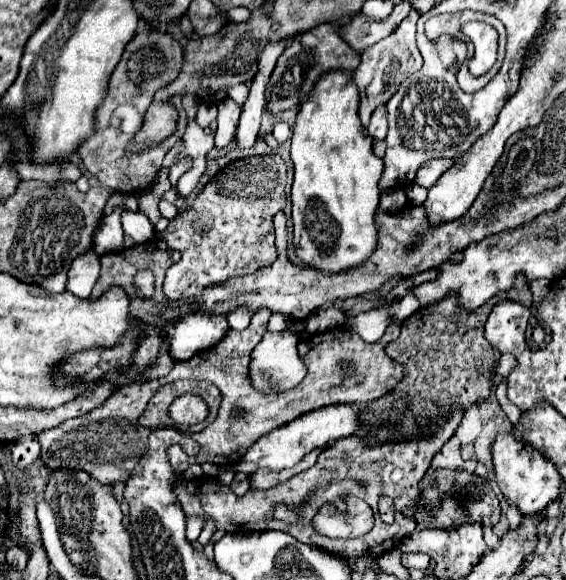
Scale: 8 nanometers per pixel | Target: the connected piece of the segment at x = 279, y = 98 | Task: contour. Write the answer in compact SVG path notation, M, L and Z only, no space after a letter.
M323 23L323 25L317 25L309 31L293 37L291 45L287 45L283 55L279 57L277 67L269 79L269 87L265 91L265 101L267 101L265 107L271 113L281 113L281 111L291 109L297 103L301 103L309 95L311 87L315 85L317 75L321 75L329 69L341 69L341 67L349 69L349 71L357 69L361 57L339 37L337 29L339 29L339 25Z

